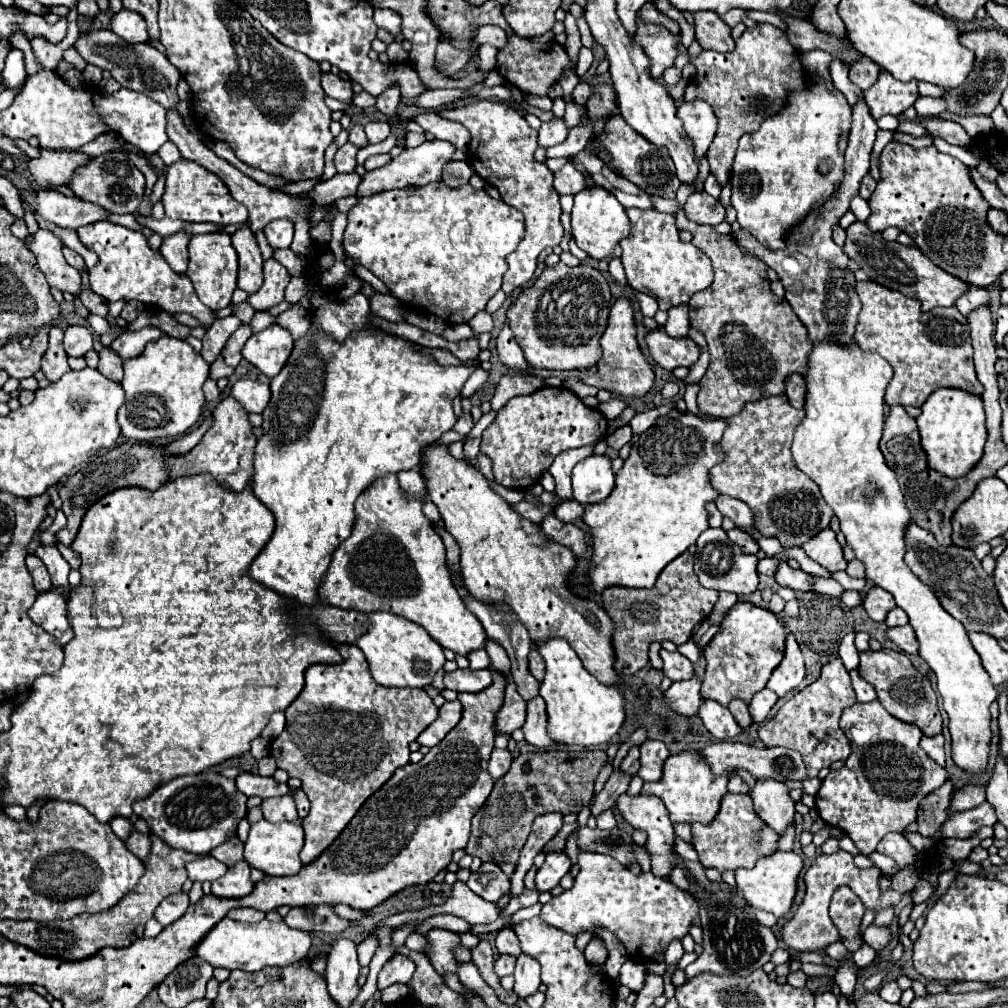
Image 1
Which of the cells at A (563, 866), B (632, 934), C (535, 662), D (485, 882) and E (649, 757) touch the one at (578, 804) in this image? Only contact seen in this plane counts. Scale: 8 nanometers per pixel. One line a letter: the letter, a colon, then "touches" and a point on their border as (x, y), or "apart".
A: apart
B: apart
C: apart
D: touches (492, 862)
E: apart

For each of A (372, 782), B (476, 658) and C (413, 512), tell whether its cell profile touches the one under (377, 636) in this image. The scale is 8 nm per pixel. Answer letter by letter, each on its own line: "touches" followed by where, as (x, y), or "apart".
A: touches (375, 679)
B: apart
C: touches (409, 621)

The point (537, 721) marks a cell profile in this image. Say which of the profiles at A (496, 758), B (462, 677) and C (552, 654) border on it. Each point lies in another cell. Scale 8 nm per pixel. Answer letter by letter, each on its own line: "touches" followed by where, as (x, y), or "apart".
A: apart
B: apart
C: touches (546, 717)

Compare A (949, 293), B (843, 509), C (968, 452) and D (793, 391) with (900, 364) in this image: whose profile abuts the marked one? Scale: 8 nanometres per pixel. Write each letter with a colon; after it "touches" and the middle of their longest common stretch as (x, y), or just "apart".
A: touches (909, 296)
B: touches (885, 360)
C: touches (951, 387)
D: apart

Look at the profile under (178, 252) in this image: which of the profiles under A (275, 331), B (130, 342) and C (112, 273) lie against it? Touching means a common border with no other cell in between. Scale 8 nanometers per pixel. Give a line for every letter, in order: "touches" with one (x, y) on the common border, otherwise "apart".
A: apart
B: apart
C: touches (169, 264)

